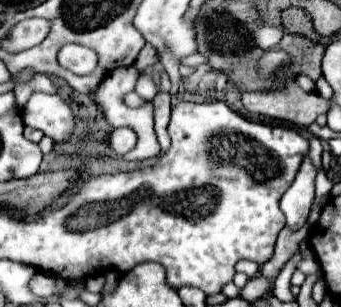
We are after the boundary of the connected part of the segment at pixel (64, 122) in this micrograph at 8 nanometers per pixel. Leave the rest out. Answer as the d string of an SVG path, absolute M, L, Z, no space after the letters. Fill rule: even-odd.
M36 92L24 106L24 122L30 128L42 130L54 142L68 142L74 132L74 112L68 102L56 94Z

